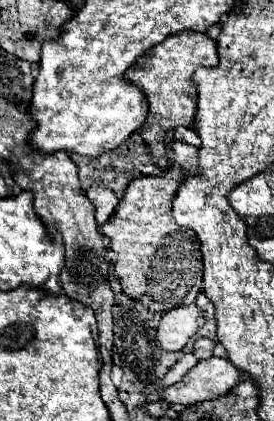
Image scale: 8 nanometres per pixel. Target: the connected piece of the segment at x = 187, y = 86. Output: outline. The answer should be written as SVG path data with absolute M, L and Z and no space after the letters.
M184 31L148 49L126 71L124 75L126 81L140 87L148 99L148 117L144 127L138 131L138 135L152 151L162 147L164 135L168 129L174 129L178 125L184 125L184 127L192 125L196 115L196 91L192 85L192 73L196 71L196 67L210 67L216 63L218 63L216 43L204 33Z

